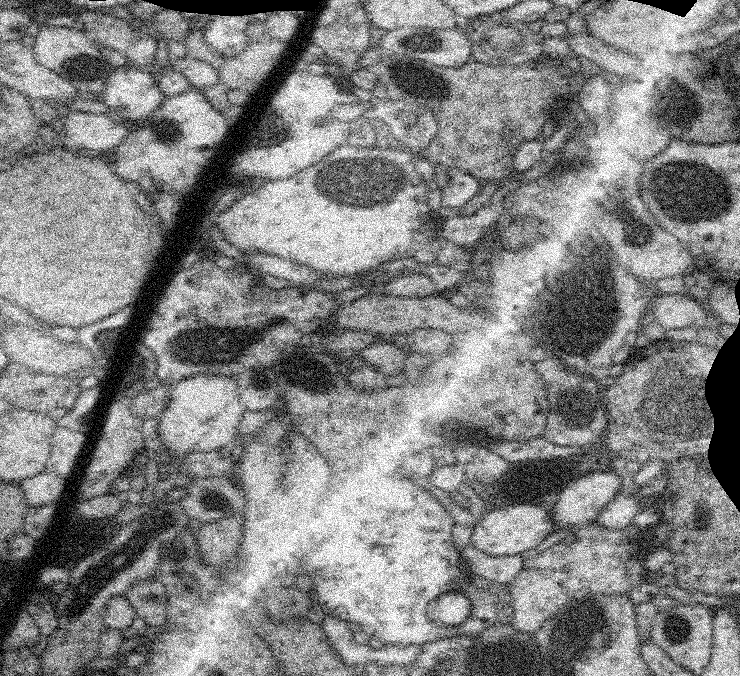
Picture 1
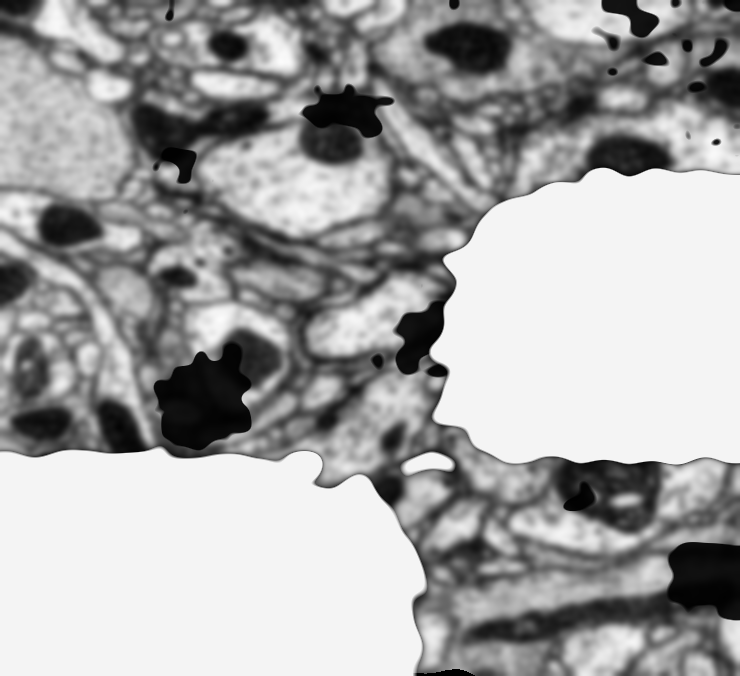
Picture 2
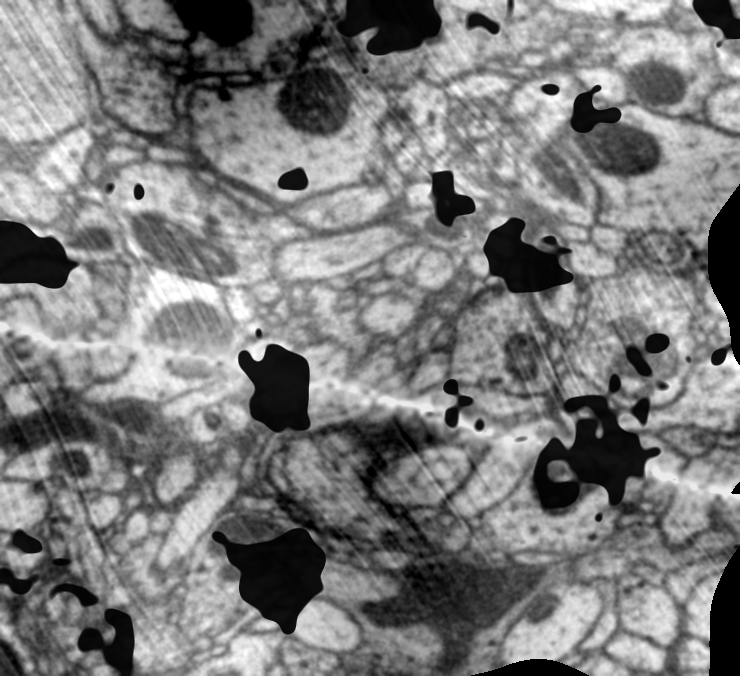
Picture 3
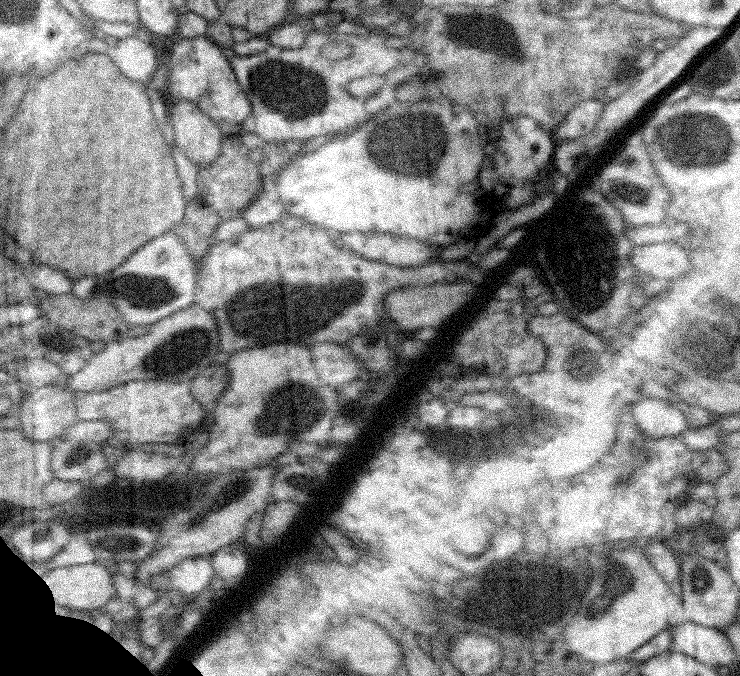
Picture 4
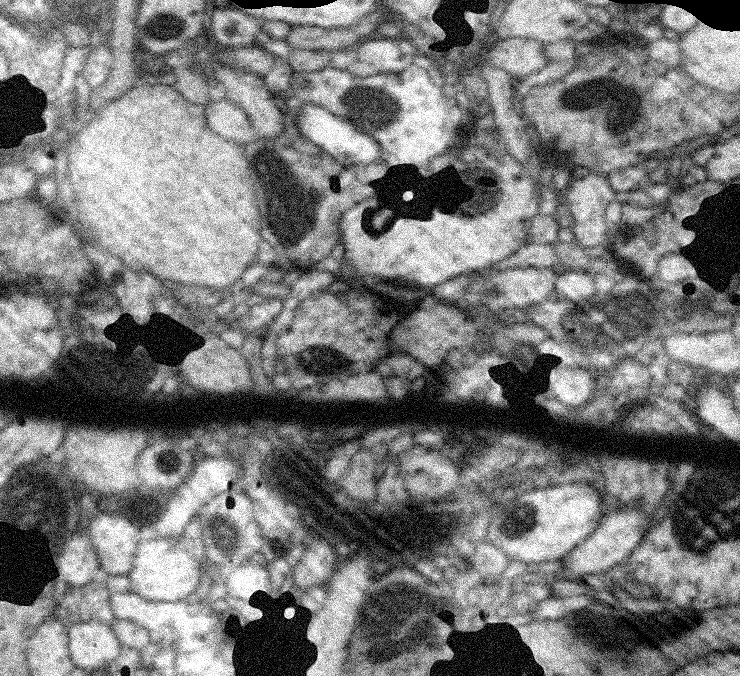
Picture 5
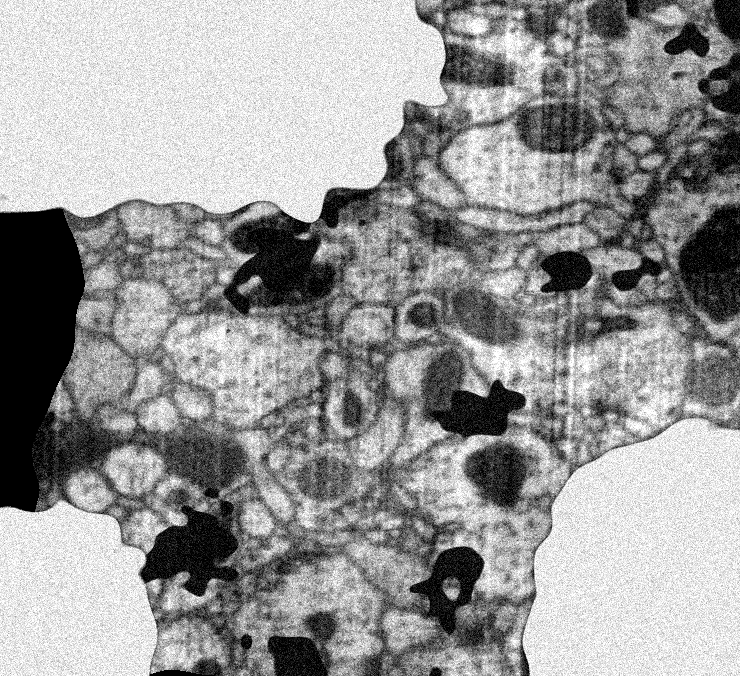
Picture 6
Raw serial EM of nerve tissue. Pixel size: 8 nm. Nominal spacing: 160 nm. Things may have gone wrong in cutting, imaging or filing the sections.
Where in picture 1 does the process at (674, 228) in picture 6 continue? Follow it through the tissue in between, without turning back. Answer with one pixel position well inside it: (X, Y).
(562, 278)

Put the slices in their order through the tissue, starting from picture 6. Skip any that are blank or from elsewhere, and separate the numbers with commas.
6, 1, 4, 3, 5, 2

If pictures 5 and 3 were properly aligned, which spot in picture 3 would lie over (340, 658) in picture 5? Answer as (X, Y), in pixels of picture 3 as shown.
(181, 583)

